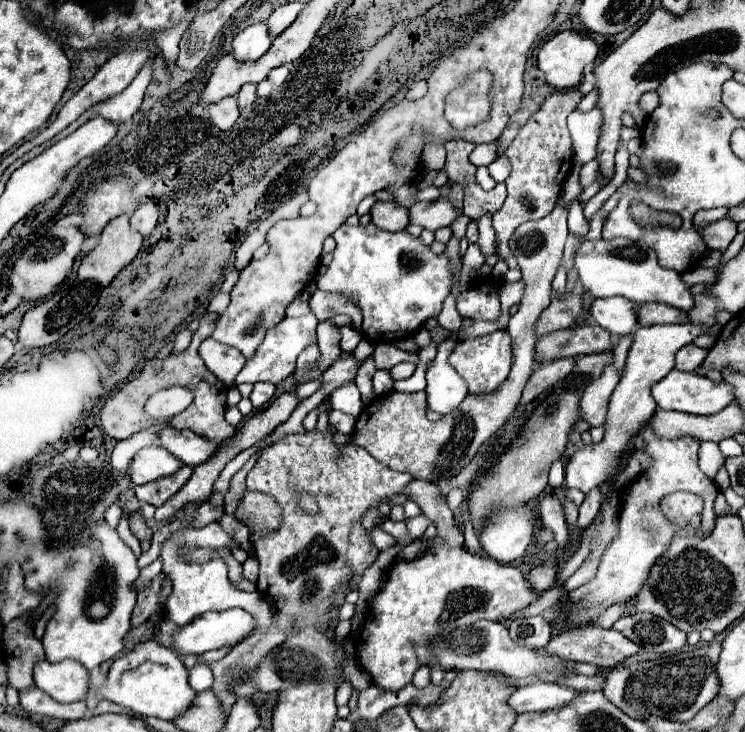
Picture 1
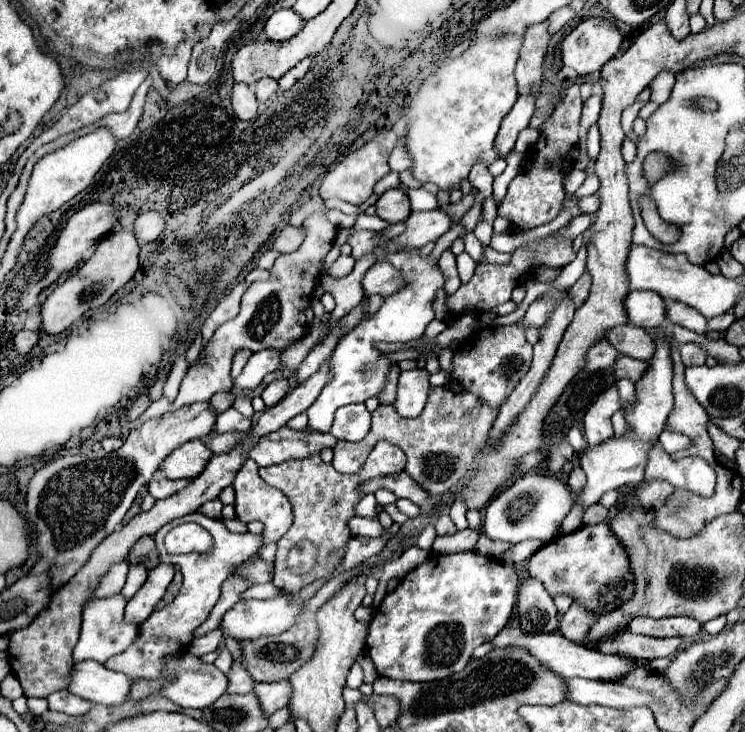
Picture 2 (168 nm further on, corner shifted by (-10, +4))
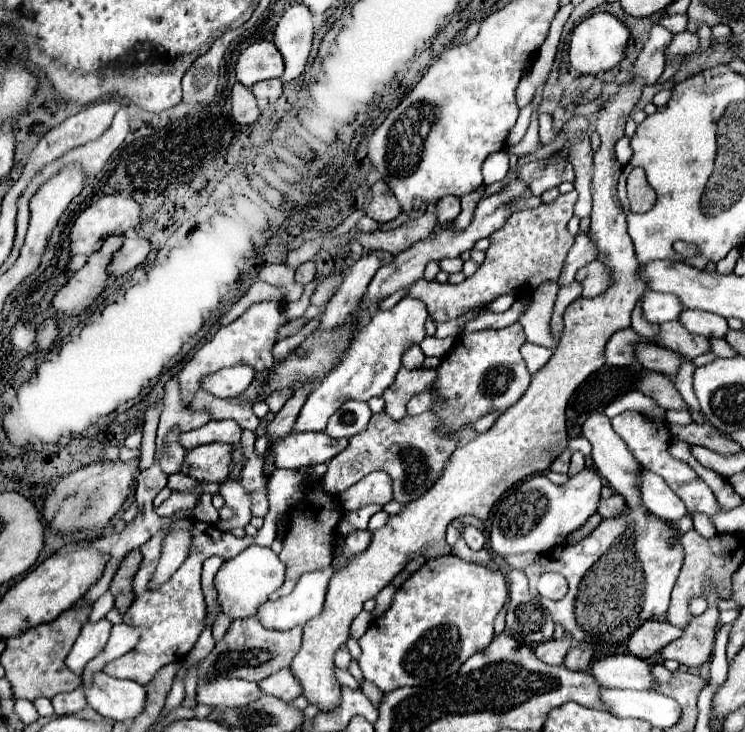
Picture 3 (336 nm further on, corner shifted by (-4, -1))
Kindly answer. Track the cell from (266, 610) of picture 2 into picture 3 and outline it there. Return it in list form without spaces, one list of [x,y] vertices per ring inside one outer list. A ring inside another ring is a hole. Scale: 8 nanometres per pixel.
[[[332,567],[304,573],[296,583],[292,595],[280,597],[276,601],[266,601],[266,605],[258,607],[258,613],[254,617],[258,617],[258,621],[266,629],[286,631],[296,625],[304,625],[322,611],[326,587],[332,573]]]

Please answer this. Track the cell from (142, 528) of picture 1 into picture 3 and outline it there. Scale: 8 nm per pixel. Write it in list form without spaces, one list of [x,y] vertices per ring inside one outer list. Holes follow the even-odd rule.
[[[140,549],[130,551],[130,553],[122,559],[122,563],[120,563],[120,567],[118,567],[118,571],[116,571],[114,579],[112,579],[110,591],[112,591],[114,599],[116,599],[116,605],[114,605],[114,607],[116,607],[120,613],[126,613],[126,611],[130,609],[132,601],[134,601],[132,581],[134,581],[134,575],[136,575],[140,563],[142,563],[142,553],[140,553]]]

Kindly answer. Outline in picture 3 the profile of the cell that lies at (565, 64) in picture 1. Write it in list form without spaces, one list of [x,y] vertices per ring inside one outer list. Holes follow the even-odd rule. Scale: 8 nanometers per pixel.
[[[594,13],[588,19],[584,19],[578,27],[572,31],[570,49],[568,49],[568,65],[570,69],[578,73],[600,73],[616,67],[624,59],[624,49],[630,33],[622,21],[618,21],[610,13]]]

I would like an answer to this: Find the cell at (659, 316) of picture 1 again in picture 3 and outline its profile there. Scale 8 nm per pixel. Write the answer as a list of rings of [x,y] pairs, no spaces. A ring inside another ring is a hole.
[[[684,309],[678,317],[678,321],[686,327],[686,331],[694,333],[694,335],[704,335],[704,337],[724,337],[728,331],[726,319],[722,319],[720,315],[714,313],[706,313],[706,311],[690,311]]]

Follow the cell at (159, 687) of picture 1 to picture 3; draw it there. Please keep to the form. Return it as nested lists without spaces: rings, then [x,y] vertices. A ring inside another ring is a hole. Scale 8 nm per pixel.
[[[222,679],[198,681],[196,703],[210,707],[244,707],[262,695],[258,683],[244,679]]]

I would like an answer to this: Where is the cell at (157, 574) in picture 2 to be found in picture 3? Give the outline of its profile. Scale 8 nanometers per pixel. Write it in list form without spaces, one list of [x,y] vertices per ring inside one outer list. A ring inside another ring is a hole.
[[[120,623],[120,625],[114,625],[112,627],[112,633],[110,633],[110,639],[106,643],[106,649],[96,657],[92,659],[84,673],[82,673],[82,679],[84,683],[88,685],[90,683],[90,677],[94,671],[100,671],[108,661],[128,653],[136,643],[138,643],[138,637],[140,637],[140,629],[134,627],[134,625],[126,625],[126,623]]]

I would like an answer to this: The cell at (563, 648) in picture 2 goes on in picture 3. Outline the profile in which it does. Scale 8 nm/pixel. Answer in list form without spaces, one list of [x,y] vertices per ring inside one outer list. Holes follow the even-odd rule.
[[[608,655],[592,661],[586,669],[600,687],[616,689],[652,689],[654,679],[644,659],[626,655]]]

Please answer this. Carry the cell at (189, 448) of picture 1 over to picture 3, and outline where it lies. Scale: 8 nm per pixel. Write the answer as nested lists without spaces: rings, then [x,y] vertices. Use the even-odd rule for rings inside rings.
[[[292,431],[270,447],[270,455],[278,469],[298,469],[326,463],[346,445],[348,439],[332,439],[326,433]]]

